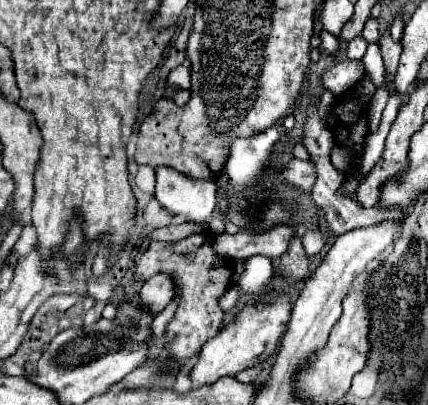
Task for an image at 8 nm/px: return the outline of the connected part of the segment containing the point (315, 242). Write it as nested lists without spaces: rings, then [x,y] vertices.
[[[320,229],[306,233],[306,235],[302,237],[302,243],[304,243],[304,249],[306,249],[306,253],[308,253],[310,257],[318,255],[318,253],[322,251],[322,247],[326,245],[324,235],[322,235],[322,231]]]

